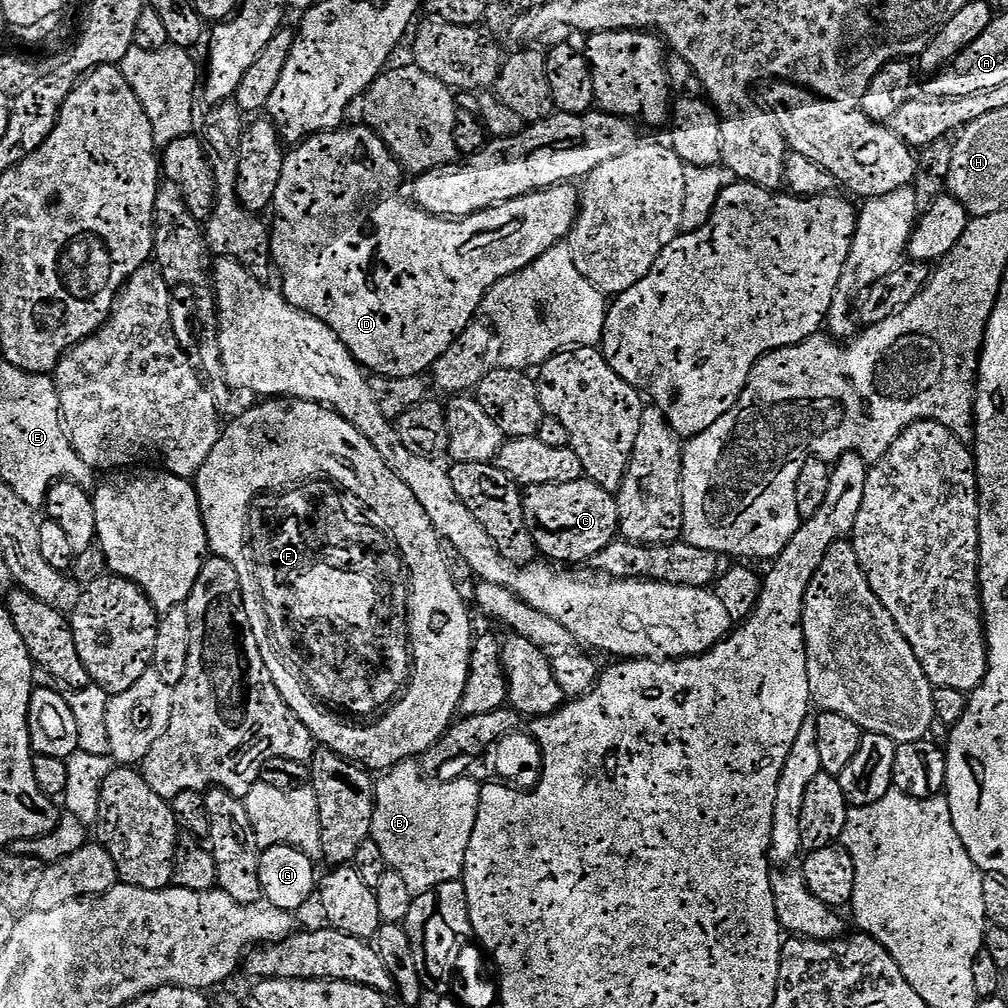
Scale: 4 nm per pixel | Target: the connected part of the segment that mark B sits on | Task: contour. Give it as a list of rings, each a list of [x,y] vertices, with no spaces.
[[[417,759],[405,760],[377,779],[370,832],[370,838],[382,850],[385,865],[406,880],[413,895],[463,877],[481,798],[479,783],[424,780],[418,763]]]

